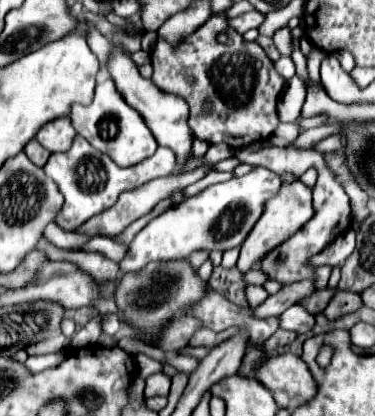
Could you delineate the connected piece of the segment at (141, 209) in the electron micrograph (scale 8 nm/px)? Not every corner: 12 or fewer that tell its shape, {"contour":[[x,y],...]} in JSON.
{"contour":[[212,165],[160,177],[122,193],[80,233],[118,235],[174,189],[196,183]]}

